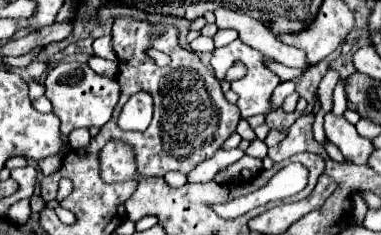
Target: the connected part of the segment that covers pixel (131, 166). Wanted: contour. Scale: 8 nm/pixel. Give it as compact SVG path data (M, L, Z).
M108 142L100 152L100 175L106 183L136 176L134 152L122 142Z

